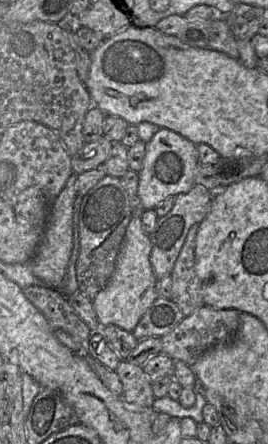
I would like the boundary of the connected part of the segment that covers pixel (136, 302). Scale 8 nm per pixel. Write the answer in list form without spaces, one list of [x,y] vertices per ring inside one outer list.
[[[132,217],[116,257],[114,273],[92,300],[101,326],[116,325],[131,332],[157,299],[157,278],[150,262],[151,250],[150,235],[143,231],[141,217]]]

